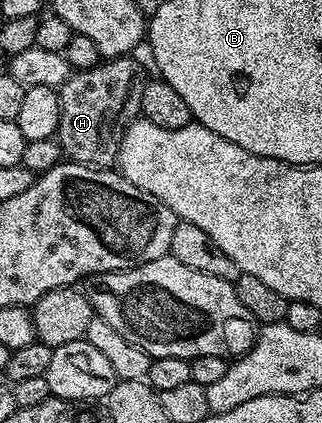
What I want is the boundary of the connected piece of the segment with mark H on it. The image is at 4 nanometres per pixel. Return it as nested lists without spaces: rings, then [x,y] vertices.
[[[133,55],[111,57],[90,69],[79,69],[63,85],[59,85],[60,123],[56,134],[63,154],[78,165],[90,165],[94,169],[108,169],[117,162],[118,148],[126,128],[139,120],[142,112],[142,96],[148,80],[148,74],[136,63]]]

